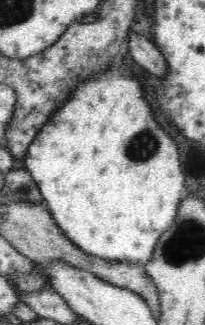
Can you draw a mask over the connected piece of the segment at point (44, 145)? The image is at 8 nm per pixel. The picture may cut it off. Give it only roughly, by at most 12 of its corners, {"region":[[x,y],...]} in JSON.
{"region":[[128,54],[21,166],[84,252],[144,265],[184,197]]}

